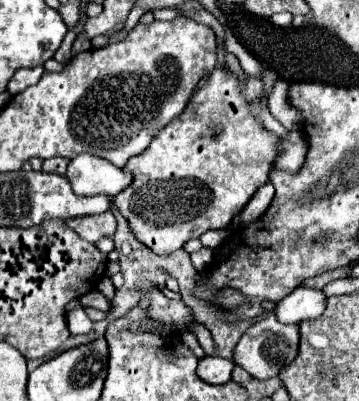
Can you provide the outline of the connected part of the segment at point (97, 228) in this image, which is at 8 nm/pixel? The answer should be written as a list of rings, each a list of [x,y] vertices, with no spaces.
[[[108,210],[100,216],[82,216],[76,220],[68,220],[68,226],[86,242],[96,244],[100,238],[112,238],[116,232],[116,218]]]

